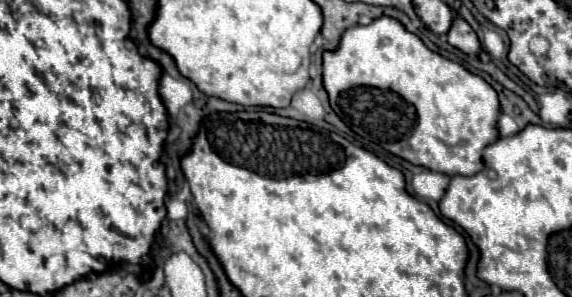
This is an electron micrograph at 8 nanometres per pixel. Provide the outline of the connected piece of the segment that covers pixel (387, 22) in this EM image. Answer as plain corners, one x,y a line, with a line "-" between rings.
378,17
370,25
356,25
344,31
340,43
322,55
324,89
332,111
342,117
354,133
380,143
386,151
446,175
474,175
482,169
482,151
496,141
500,103
496,91
462,65
430,51
420,37
408,33
396,19

